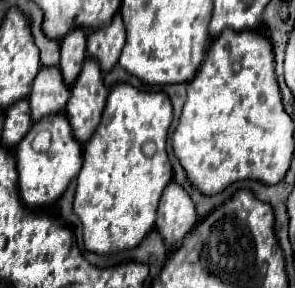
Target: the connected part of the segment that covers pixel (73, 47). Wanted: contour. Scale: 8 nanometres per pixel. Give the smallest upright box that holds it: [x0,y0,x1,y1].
[61,28,87,84]

